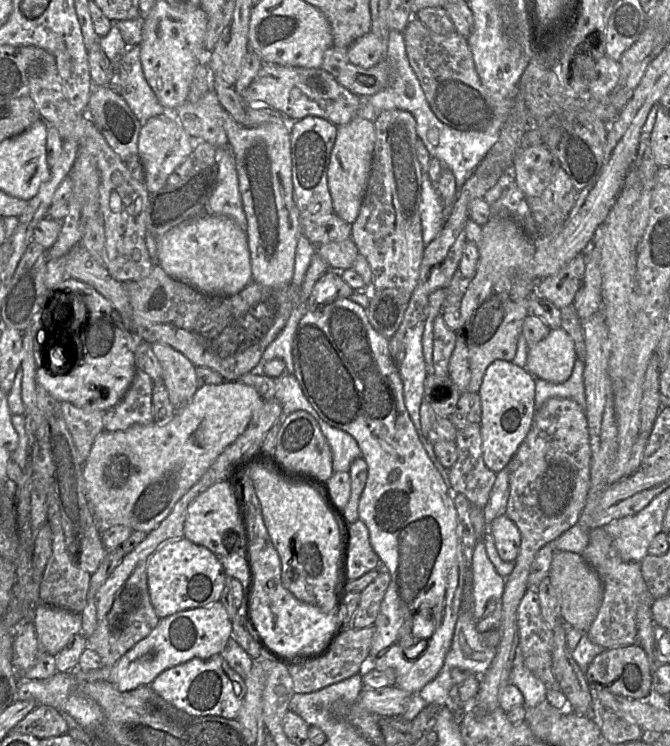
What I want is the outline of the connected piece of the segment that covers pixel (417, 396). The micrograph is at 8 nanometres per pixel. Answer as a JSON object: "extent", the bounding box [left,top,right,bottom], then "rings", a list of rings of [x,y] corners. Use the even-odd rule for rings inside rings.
{"extent":[398,321,450,488],"rings":[[[425,321],[409,328],[404,336],[405,357],[398,365],[403,381],[405,405],[430,460],[450,488],[448,469],[446,469],[434,452],[433,444],[424,436],[420,422],[420,406],[424,399],[424,380],[427,365],[424,359],[422,336]]]}

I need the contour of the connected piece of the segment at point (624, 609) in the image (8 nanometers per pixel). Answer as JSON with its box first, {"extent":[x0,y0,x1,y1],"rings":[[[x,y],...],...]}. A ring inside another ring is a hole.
{"extent":[582,527,654,649],"rings":[[[604,527],[591,528],[588,533],[589,542],[582,557],[598,574],[603,585],[603,598],[596,618],[585,634],[591,642],[605,649],[637,644],[637,608],[640,603],[651,606],[654,601],[642,576],[641,565],[620,558]]]}

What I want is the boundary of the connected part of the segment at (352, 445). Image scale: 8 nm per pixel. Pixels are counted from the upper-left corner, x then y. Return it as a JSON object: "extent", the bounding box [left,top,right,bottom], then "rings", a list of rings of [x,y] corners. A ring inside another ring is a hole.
{"extent":[313,417,362,472],"rings":[[[313,417],[326,437],[331,453],[333,472],[348,472],[351,463],[362,456],[357,441],[347,432],[332,427],[321,417]]]}

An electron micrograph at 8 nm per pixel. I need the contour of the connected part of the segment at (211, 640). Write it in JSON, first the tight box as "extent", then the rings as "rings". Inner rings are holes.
{"extent":[75,601,232,692],"rings":[[[220,601],[206,607],[198,607],[176,612],[160,619],[148,636],[137,642],[112,668],[98,668],[89,672],[75,670],[80,682],[107,681],[120,692],[139,686],[150,685],[164,670],[185,663],[193,658],[208,659],[220,654],[232,637],[232,623]]]}

